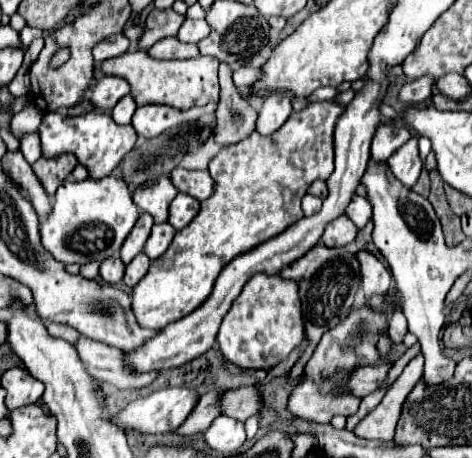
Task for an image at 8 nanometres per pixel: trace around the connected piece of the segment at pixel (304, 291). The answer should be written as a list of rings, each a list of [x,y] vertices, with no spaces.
[[[317,244],[303,258],[283,268],[279,276],[285,280],[293,280],[299,286],[305,338],[309,342],[309,346],[305,348],[305,352],[290,371],[290,378],[295,379],[303,372],[304,365],[310,359],[313,350],[317,348],[317,342],[321,340],[325,330],[331,330],[333,326],[337,326],[341,318],[345,318],[345,314],[349,314],[353,296],[361,284],[361,274],[359,274],[359,262],[351,252],[347,252],[345,248],[327,248],[323,244]]]

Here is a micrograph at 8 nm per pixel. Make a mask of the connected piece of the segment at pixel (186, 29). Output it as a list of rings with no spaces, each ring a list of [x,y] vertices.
[[[185,18],[185,22],[181,24],[179,32],[177,32],[177,38],[181,42],[199,42],[203,40],[205,36],[209,34],[209,24],[205,20],[191,20],[191,18]]]

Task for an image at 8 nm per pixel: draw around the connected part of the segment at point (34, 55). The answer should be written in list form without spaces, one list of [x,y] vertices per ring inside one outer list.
[[[38,38],[35,39],[27,48],[22,66],[26,67],[27,69],[37,60],[42,48],[44,46],[44,39]]]

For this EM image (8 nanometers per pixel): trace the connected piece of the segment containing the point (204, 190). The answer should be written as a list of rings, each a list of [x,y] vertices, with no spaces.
[[[175,168],[171,172],[171,182],[173,186],[187,194],[193,196],[195,200],[207,200],[213,194],[213,180],[209,176],[209,172],[201,172],[201,170],[185,170],[185,168]]]

